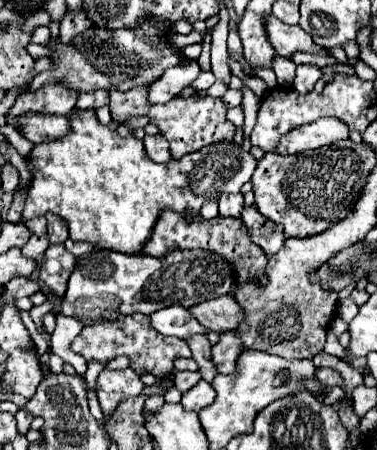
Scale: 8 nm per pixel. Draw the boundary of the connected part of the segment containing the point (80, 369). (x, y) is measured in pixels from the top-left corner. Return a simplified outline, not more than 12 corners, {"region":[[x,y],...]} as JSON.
{"region":[[61,313],[51,351],[84,375],[87,364],[70,346],[83,324]]}

